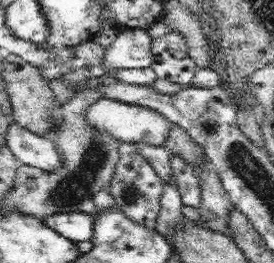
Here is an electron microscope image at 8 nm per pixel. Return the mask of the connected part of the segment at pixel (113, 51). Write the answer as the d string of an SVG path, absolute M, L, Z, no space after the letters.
M127 27L105 50L103 67L110 71L151 66L153 39L147 28Z

